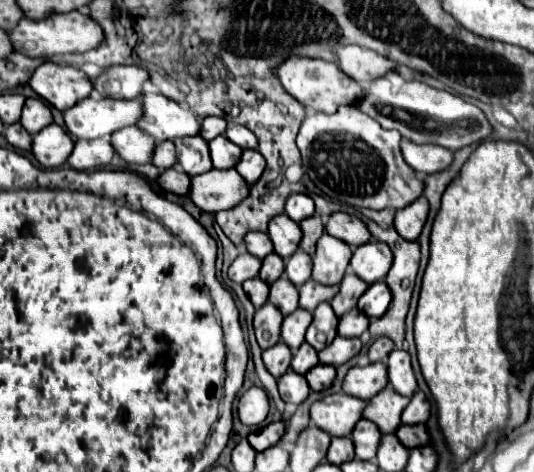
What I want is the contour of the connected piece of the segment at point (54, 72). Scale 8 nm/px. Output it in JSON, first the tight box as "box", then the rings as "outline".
{"box":[30,63,92,111],"outline":[[[56,63],[40,65],[30,79],[30,87],[58,111],[70,109],[92,93],[92,81],[84,71]]]}

